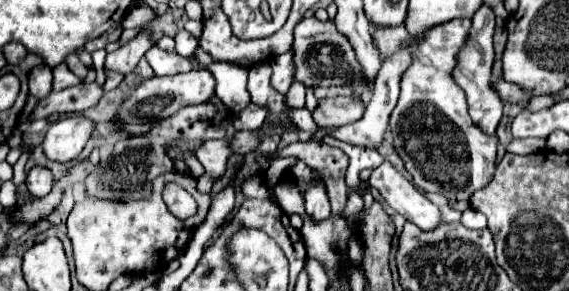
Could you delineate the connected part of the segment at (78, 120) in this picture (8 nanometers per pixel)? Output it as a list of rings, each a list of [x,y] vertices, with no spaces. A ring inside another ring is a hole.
[[[61,117],[51,123],[41,143],[45,157],[55,163],[69,163],[77,159],[89,141],[93,127],[95,123],[85,117]]]

